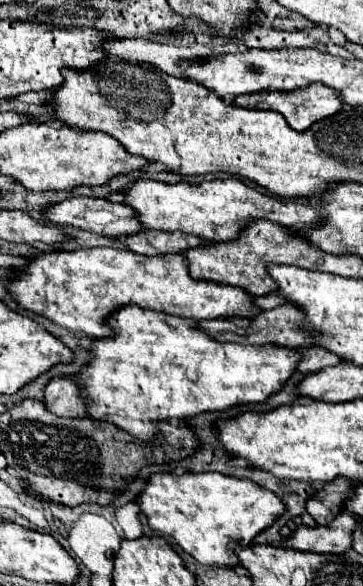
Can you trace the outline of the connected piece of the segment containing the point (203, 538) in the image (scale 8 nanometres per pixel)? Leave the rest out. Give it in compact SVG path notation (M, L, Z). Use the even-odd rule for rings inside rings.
M153 473L145 483L145 489L137 495L137 505L141 513L147 517L151 529L173 537L177 545L185 553L195 557L201 565L223 567L233 567L239 563L237 555L233 553L233 543L249 545L257 533L267 529L285 511L285 505L273 491L259 487L249 479L227 477L221 473L185 473L181 477L173 473Z

